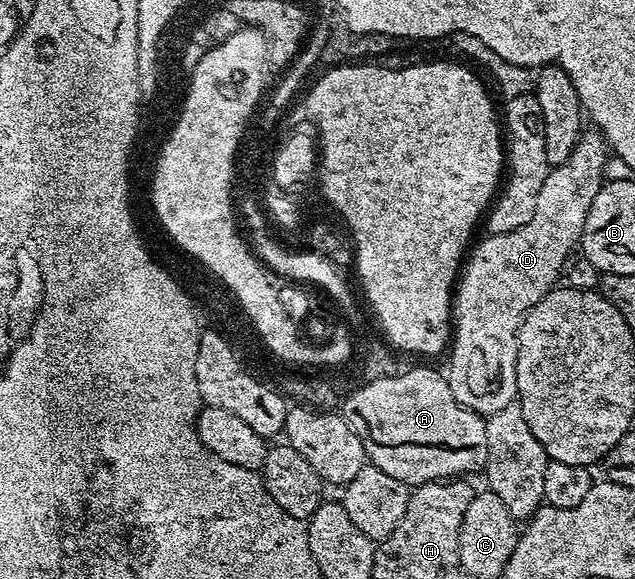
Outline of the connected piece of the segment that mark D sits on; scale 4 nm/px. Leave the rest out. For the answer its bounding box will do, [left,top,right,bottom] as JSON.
[446,133,610,416]

